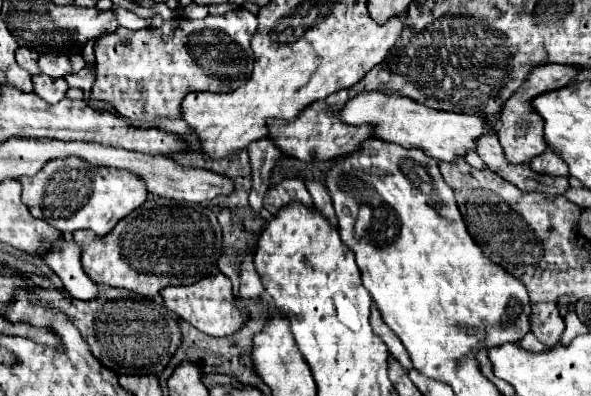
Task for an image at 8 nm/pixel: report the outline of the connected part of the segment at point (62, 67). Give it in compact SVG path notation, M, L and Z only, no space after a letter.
M44 53L38 59L38 65L42 69L42 73L58 79L58 77L66 77L72 73L72 65L70 59L66 55L54 55L54 53Z

